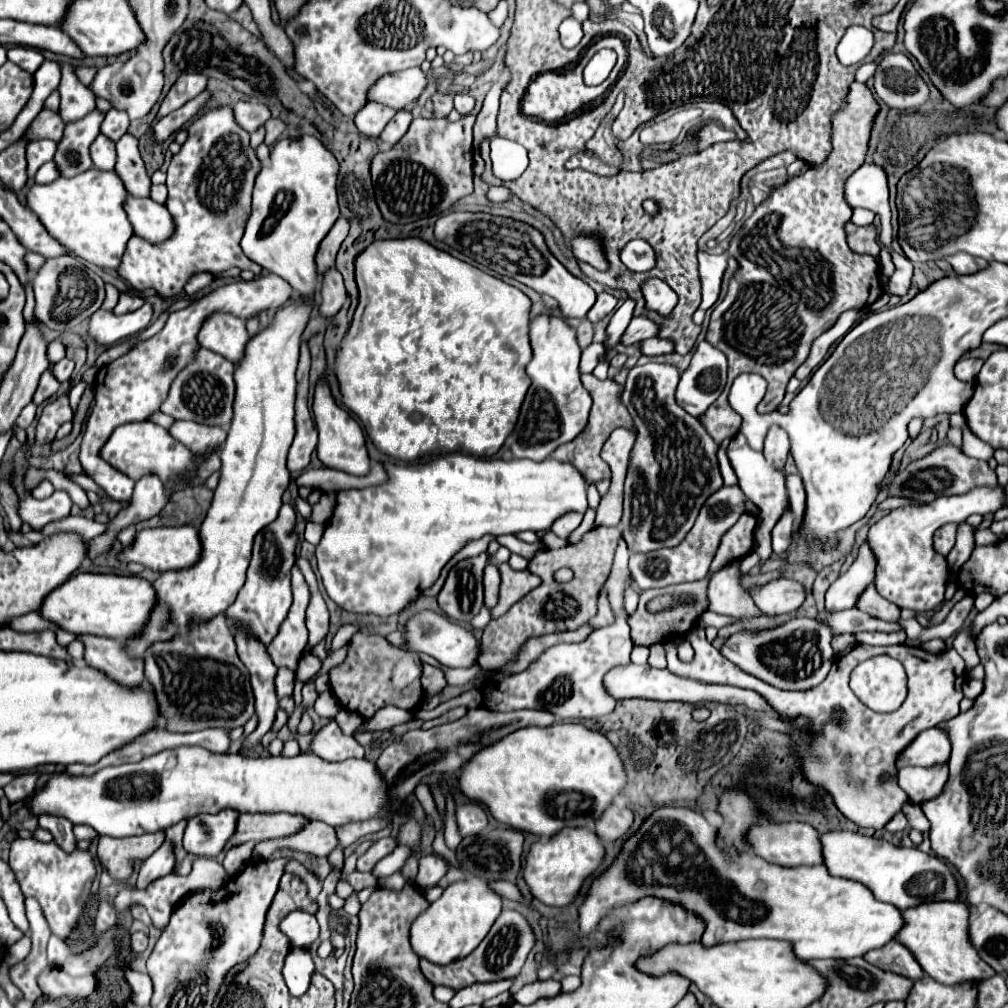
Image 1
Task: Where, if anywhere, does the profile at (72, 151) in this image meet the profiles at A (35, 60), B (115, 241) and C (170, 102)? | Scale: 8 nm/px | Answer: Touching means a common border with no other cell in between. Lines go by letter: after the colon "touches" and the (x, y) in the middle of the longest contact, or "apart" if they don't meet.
A: apart
B: touches (76, 175)
C: apart

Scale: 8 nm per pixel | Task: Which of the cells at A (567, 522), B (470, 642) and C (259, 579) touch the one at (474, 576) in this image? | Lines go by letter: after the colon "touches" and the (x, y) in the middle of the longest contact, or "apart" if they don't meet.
A: apart
B: touches (453, 620)
C: apart

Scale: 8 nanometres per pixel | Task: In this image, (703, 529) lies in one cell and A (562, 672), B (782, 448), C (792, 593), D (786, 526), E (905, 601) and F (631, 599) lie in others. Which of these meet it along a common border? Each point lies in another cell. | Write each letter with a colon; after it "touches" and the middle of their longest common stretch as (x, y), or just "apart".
A: touches (629, 568)
B: apart
C: apart
D: apart
E: apart
F: touches (635, 585)

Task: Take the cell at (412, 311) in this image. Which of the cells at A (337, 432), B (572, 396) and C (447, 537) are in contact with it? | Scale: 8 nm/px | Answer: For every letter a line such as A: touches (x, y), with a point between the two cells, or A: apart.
A: touches (362, 429)
B: touches (526, 374)
C: touches (466, 454)

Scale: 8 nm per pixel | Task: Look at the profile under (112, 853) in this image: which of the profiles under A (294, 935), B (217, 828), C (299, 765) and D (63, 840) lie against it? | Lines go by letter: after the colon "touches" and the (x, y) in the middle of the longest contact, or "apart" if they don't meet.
A: apart
B: apart
C: touches (132, 835)
D: apart

